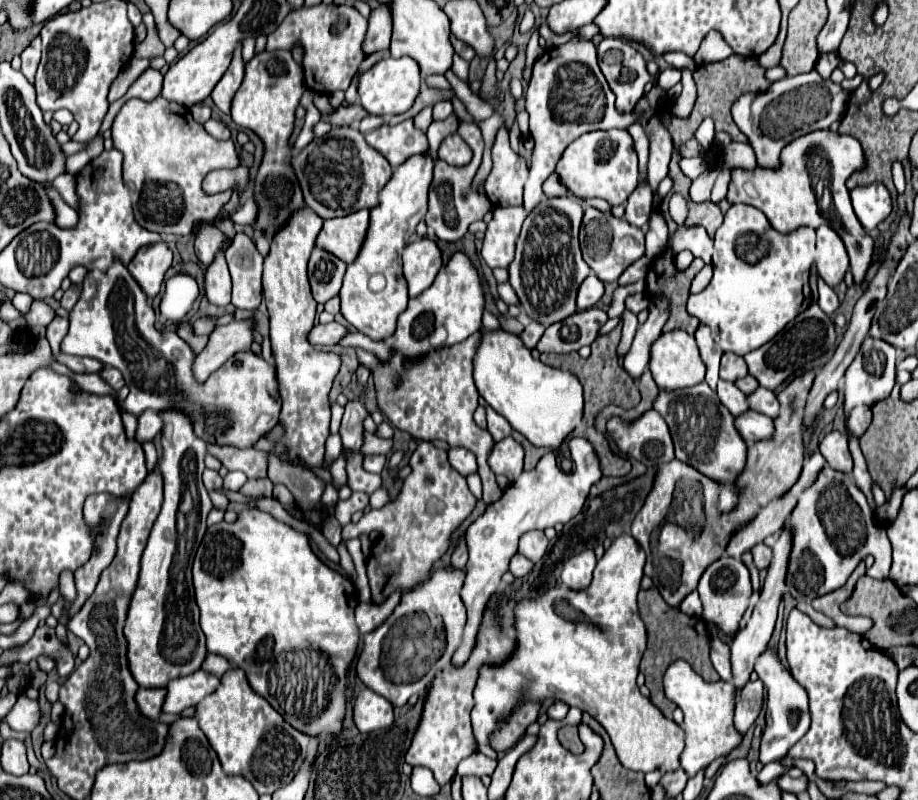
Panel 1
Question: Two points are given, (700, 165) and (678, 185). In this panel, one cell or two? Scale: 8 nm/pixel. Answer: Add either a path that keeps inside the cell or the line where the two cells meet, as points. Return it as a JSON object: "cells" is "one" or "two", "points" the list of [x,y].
{"cells":"two","points":[[682,157],[681,161],[679,162],[679,166],[681,167],[683,173],[685,173],[686,177],[689,177],[692,181]]}

